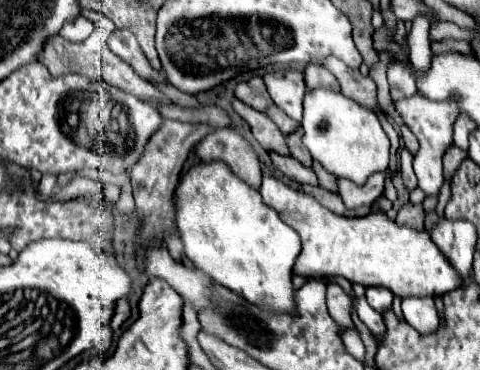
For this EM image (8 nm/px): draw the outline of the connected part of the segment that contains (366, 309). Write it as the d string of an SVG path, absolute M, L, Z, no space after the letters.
M357 298L357 314L359 318L363 320L363 324L371 330L372 334L377 336L383 336L385 334L385 322L383 322L383 316L379 312L375 312L365 298Z

